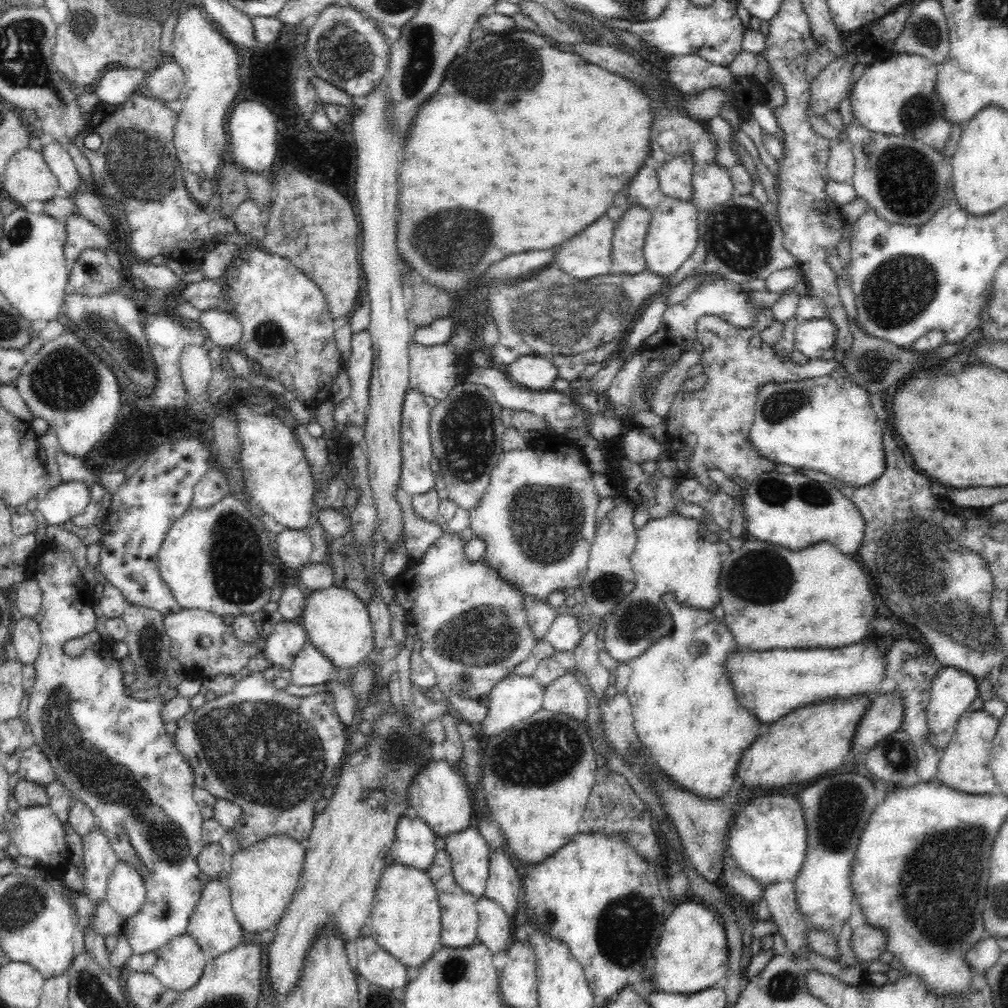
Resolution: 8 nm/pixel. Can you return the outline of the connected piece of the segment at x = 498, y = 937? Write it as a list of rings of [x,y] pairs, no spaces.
[[[486,896],[476,902],[479,925],[476,928],[475,942],[485,944],[494,954],[505,952],[514,938],[510,917],[500,905]]]

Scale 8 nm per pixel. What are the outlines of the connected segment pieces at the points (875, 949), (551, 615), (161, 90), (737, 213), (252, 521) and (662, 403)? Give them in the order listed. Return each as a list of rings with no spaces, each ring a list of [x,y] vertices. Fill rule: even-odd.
[[[860,925],[852,928],[850,936],[853,954],[862,963],[875,962],[886,950],[886,932],[870,925]]]
[[[522,592],[522,605],[524,605],[524,612],[535,640],[542,641],[543,635],[550,629],[560,609],[556,609],[546,601],[538,600],[535,596],[530,596],[524,592]]]
[[[167,57],[158,68],[148,72],[142,89],[147,96],[168,102],[178,98],[184,83],[182,67],[174,58]]]
[[[732,194],[730,200],[716,205],[705,221],[708,255],[696,273],[717,272],[725,279],[745,285],[754,278],[765,280],[773,272],[794,267],[794,258],[784,249],[783,228],[775,218],[771,204],[762,205],[752,194]]]
[[[232,495],[222,498],[216,504],[203,509],[188,509],[171,524],[158,557],[158,568],[164,583],[170,587],[176,603],[182,609],[200,609],[212,615],[251,615],[262,610],[270,602],[270,592],[276,584],[274,574],[274,544],[270,546],[270,536],[264,532],[263,524],[247,504],[239,502]]]
[[[689,351],[682,353],[682,357],[675,365],[667,369],[666,374],[660,378],[660,384],[654,391],[652,397],[652,413],[658,417],[666,417],[676,395],[683,390],[683,385],[687,378],[688,372],[702,362],[702,353]]]

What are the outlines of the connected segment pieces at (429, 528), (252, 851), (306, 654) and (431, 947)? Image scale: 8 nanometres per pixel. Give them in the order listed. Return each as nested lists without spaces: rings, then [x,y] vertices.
[[[400,487],[395,493],[396,501],[402,509],[402,524],[405,533],[405,546],[411,560],[420,558],[430,544],[437,543],[446,533],[453,534],[442,527],[438,520],[424,520],[415,513],[412,498]]]
[[[268,836],[266,840],[235,853],[226,883],[231,893],[234,916],[243,932],[260,932],[274,927],[290,903],[300,883],[305,849],[288,836]]]
[[[310,641],[304,642],[292,662],[290,681],[298,686],[325,684],[331,680],[336,668]]]
[[[399,863],[386,866],[376,888],[368,924],[371,937],[394,959],[406,967],[424,964],[442,946],[440,905],[428,873]]]

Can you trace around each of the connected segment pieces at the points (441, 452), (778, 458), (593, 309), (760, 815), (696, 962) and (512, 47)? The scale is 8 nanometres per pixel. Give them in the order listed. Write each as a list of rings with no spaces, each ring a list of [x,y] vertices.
[[[467,380],[456,384],[448,397],[438,401],[431,410],[429,433],[433,456],[439,458],[449,500],[464,510],[471,511],[484,498],[493,468],[503,451],[506,429],[501,420],[502,410],[486,386]]]
[[[838,366],[827,376],[762,385],[755,401],[750,440],[759,453],[772,462],[819,470],[840,483],[860,487],[871,484],[884,472],[883,429],[881,420],[872,409],[869,392],[862,385],[855,384],[844,368]]]
[[[554,264],[542,267],[534,278],[518,279],[513,283],[492,287],[485,302],[492,310],[495,324],[499,328],[500,342],[496,347],[487,349],[497,368],[506,369],[520,356],[546,357],[557,367],[559,378],[568,382],[581,378],[586,364],[595,361],[608,362],[618,350],[625,333],[628,332],[632,322],[637,318],[636,312],[640,304],[644,306],[650,296],[658,294],[665,286],[667,278],[648,271],[636,274],[614,273],[602,276],[593,276],[587,279],[577,279],[566,274]]]
[[[772,794],[750,800],[727,833],[726,855],[763,888],[792,882],[802,869],[807,848],[807,829],[798,798]]]
[[[681,901],[664,926],[649,969],[656,988],[664,992],[692,994],[724,982],[730,952],[723,921],[716,910],[696,902]]]
[[[517,29],[512,32],[485,32],[484,36],[470,40],[468,46],[460,49],[456,58],[448,64],[436,94],[428,96],[428,100],[418,106],[406,140],[402,143],[397,172],[396,218],[396,244],[401,266],[415,272],[419,280],[452,293],[462,290],[468,280],[478,278],[490,264],[510,254],[560,246],[594,220],[598,220],[608,210],[616,193],[628,187],[632,176],[638,172],[638,164],[645,164],[644,160],[648,156],[650,126],[650,99],[642,89],[638,89],[632,81],[588,62],[576,52],[556,48],[544,34]]]

